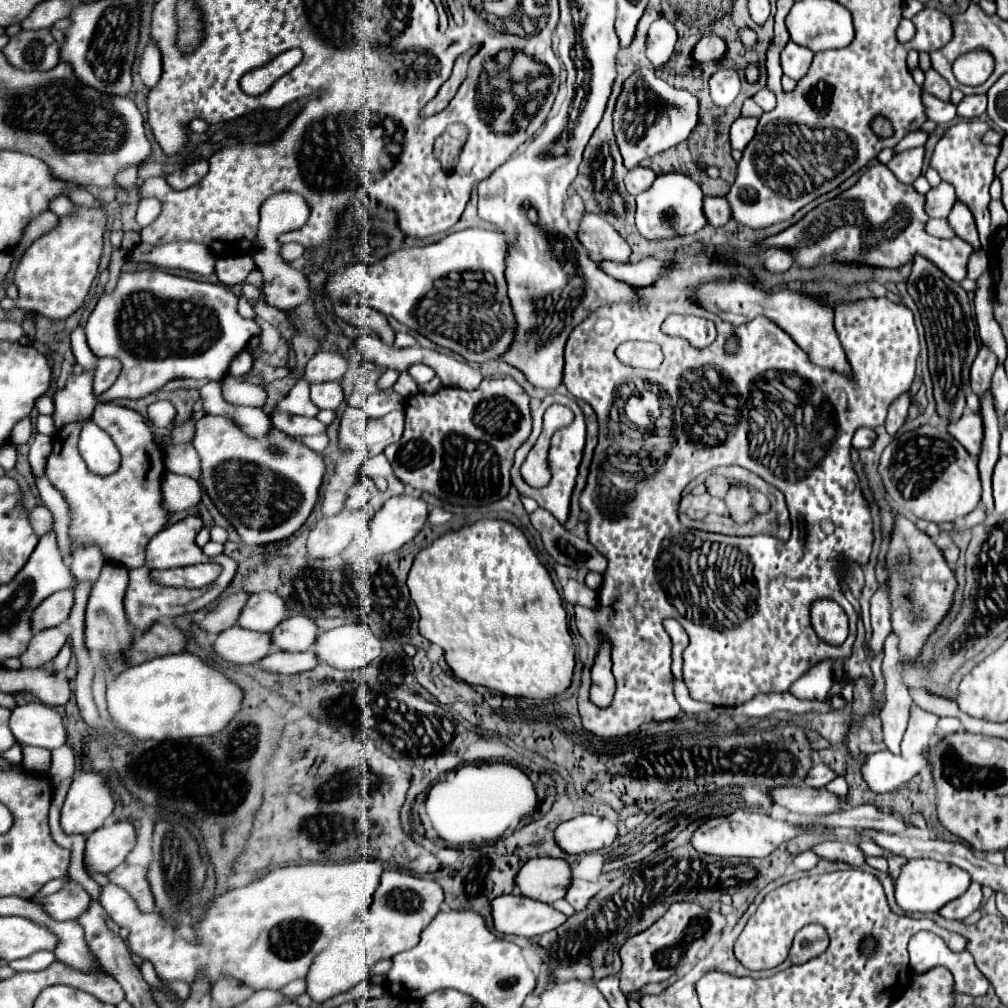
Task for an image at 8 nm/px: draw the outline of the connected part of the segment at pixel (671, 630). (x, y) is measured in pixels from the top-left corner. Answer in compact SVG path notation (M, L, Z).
M665 619L663 625L673 641L673 667L671 667L671 671L677 679L681 679L683 677L683 651L689 645L689 637L687 637L685 629L681 629L681 625L675 619Z

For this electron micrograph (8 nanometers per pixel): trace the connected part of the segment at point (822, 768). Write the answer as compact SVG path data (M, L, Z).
M815 765L809 773L807 773L807 777L803 779L805 781L805 785L809 785L809 787L825 787L831 779L835 779L837 777L837 773L833 773L827 765Z

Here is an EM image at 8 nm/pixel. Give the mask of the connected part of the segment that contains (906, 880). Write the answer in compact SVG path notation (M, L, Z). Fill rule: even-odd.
M911 859L901 867L899 877L895 879L895 901L903 911L931 913L931 911L939 911L945 903L963 895L969 883L971 883L971 875L959 869L957 865L935 861L935 859Z

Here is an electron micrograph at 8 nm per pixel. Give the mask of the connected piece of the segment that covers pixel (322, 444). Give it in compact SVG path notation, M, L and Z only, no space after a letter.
M315 435L315 437L297 437L299 441L303 441L309 449L317 451L317 453L323 453L329 445L329 437L327 435Z

